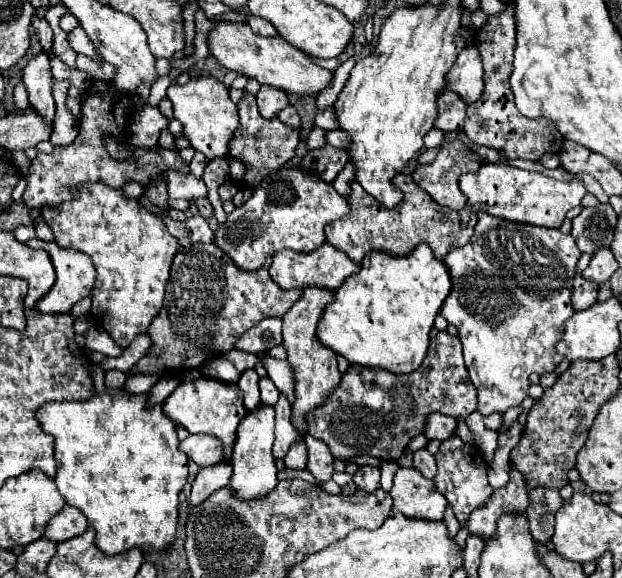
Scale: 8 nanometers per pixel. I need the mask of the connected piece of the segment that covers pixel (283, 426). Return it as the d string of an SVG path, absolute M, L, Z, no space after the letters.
M280 396L274 410L276 410L276 442L274 442L272 454L276 460L282 460L286 456L290 444L296 442L302 434L298 430L294 430L292 422L290 422L290 404L284 396Z

